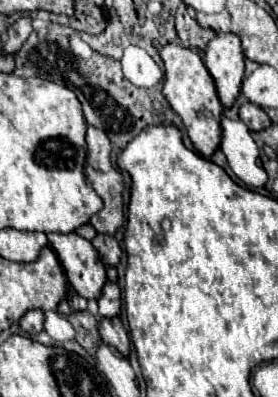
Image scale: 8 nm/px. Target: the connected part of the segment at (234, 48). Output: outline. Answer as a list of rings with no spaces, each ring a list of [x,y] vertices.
[[[217,34],[205,50],[205,66],[215,80],[223,106],[231,106],[241,90],[245,56],[241,40],[235,34]]]

